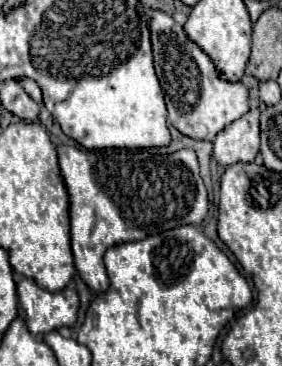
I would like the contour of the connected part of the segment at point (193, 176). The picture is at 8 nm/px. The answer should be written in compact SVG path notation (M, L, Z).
M60 145L58 159L62 177L70 193L70 239L74 263L80 279L94 295L104 293L110 285L102 261L104 253L110 247L130 241L142 241L150 235L158 235L180 225L200 225L208 213L208 193L200 177L198 157L194 149L180 149L174 153L158 153L156 149L86 151L70 145Z

